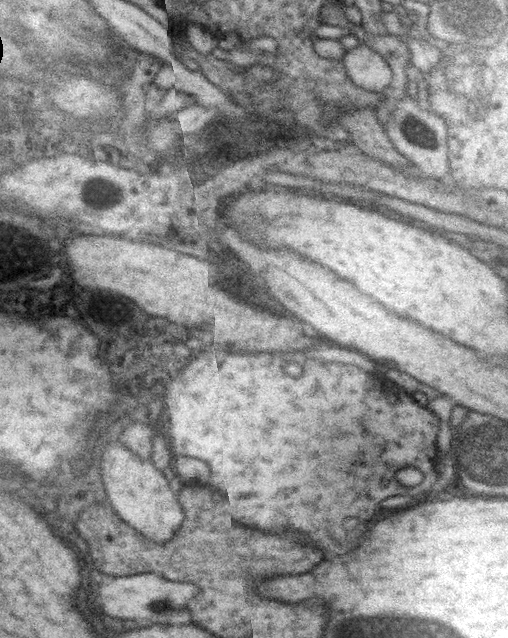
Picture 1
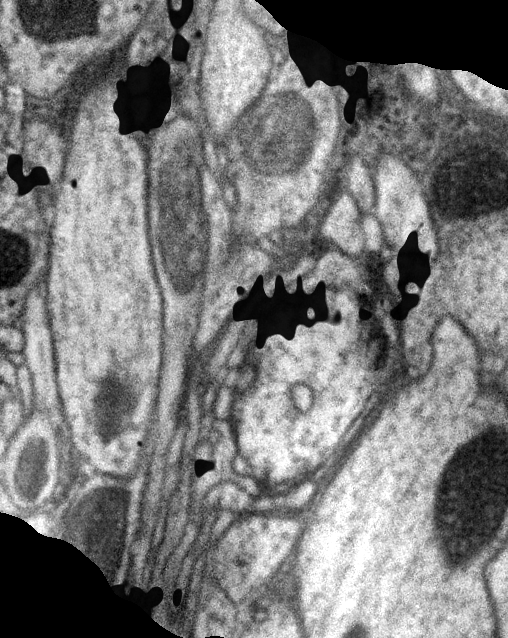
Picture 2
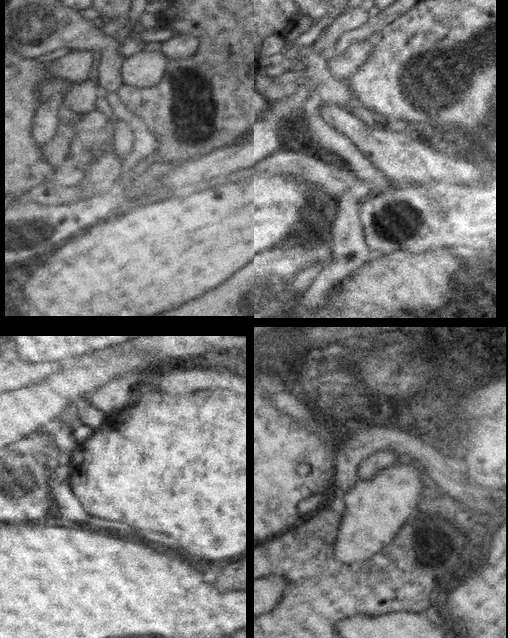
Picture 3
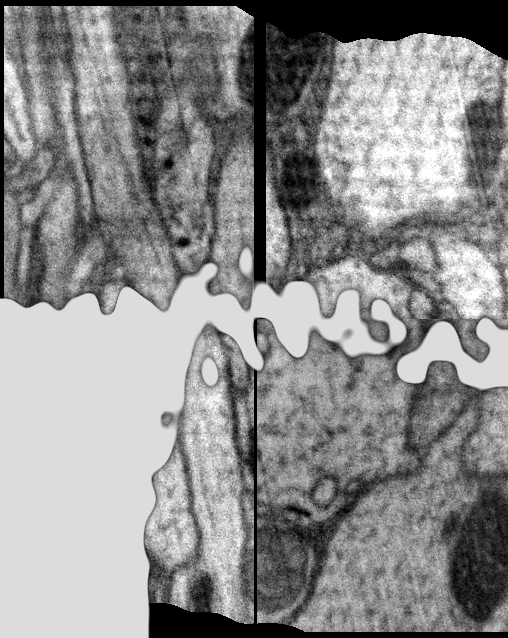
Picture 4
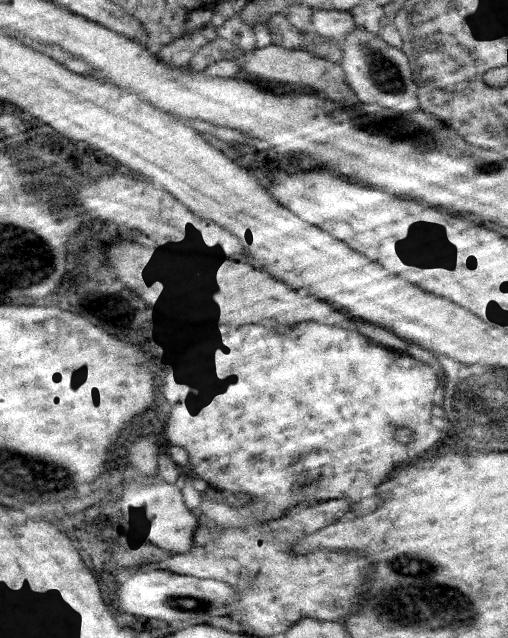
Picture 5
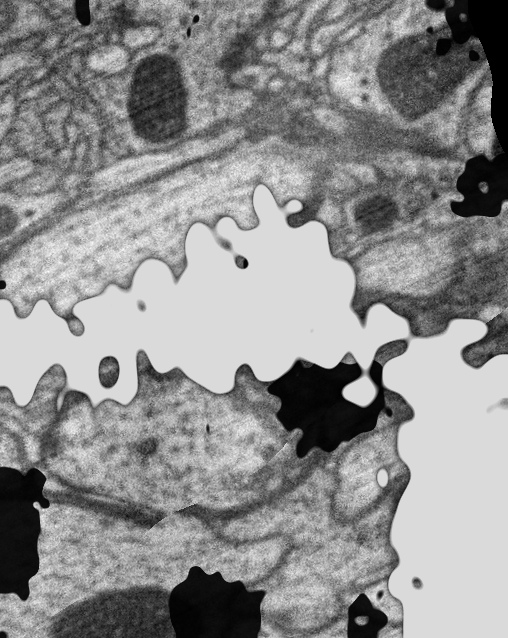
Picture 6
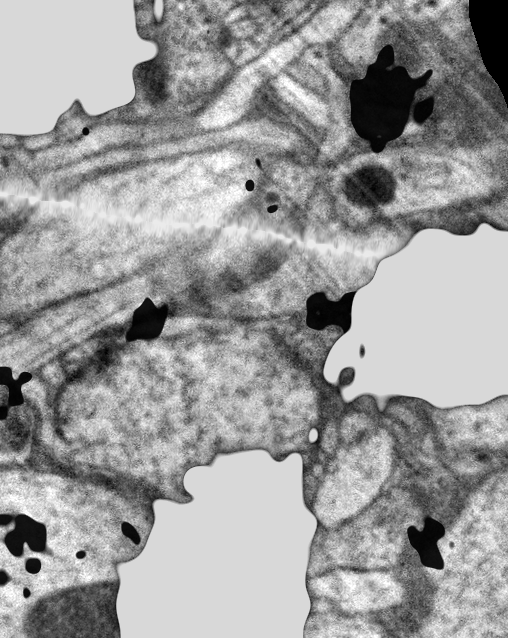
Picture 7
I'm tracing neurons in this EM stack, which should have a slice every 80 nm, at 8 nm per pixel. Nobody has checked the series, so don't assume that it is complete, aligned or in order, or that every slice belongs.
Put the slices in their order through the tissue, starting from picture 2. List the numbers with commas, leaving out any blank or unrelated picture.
2, 6, 3, 7, 1, 4, 5

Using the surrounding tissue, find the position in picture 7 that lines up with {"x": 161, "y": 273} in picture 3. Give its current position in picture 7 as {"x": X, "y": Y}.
{"x": 137, "y": 237}

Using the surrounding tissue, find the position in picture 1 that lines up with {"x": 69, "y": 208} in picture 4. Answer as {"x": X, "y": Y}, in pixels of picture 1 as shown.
{"x": 214, "y": 137}

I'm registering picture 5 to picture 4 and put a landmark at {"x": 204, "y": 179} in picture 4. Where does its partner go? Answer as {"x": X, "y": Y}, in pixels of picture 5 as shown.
{"x": 129, "y": 225}

